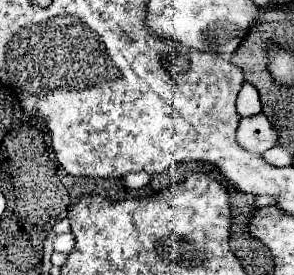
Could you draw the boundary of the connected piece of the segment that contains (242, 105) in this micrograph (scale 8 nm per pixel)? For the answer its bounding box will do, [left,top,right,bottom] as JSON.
[237,82,261,118]

